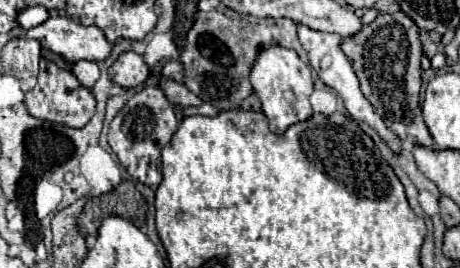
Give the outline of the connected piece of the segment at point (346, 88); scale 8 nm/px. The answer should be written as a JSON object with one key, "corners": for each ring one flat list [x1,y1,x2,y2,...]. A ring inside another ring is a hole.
{"corners":[[298,26,298,38,304,46,304,50,308,52,308,58,310,58,310,64,312,68,316,70,316,74,320,76,320,80,330,86,342,100,344,100,344,106,348,110,348,114,354,118,354,120,360,120,360,122,366,122,386,144,388,148,394,152,394,154,400,154,402,152,402,140,384,124,384,120,380,118,380,114,374,110,374,106,366,100,366,96,362,94,360,90,360,84,358,84,358,78,348,62,348,58,344,56,344,52,340,50,340,36,336,34,328,34,328,32,318,32,318,30,312,30,308,26]]}

